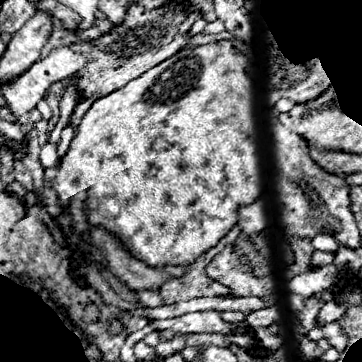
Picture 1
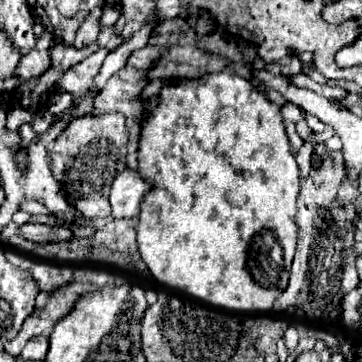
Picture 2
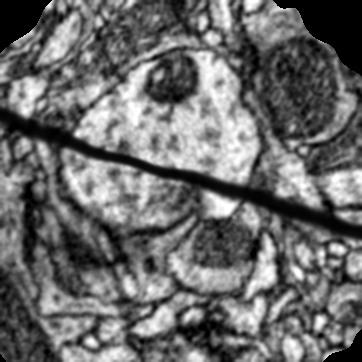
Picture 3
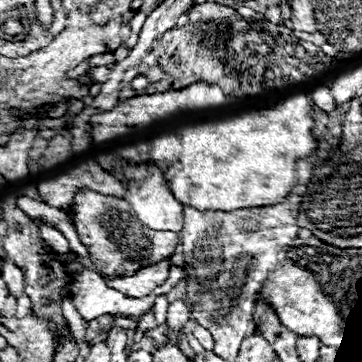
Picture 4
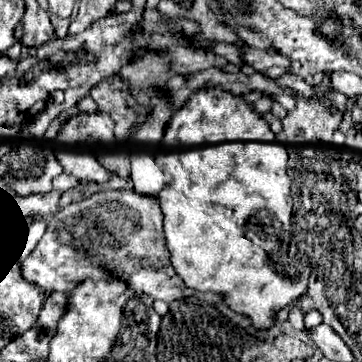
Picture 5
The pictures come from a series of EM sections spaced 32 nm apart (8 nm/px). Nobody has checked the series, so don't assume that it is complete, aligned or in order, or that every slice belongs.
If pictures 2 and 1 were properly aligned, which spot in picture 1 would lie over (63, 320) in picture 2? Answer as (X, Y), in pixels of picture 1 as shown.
(352, 153)

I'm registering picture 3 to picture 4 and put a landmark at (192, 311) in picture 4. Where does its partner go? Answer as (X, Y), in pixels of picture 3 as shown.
(312, 242)

